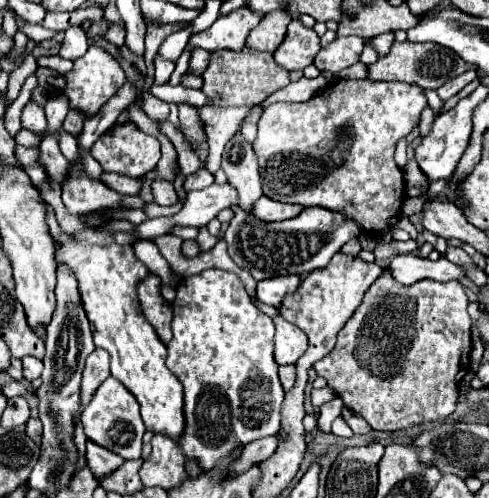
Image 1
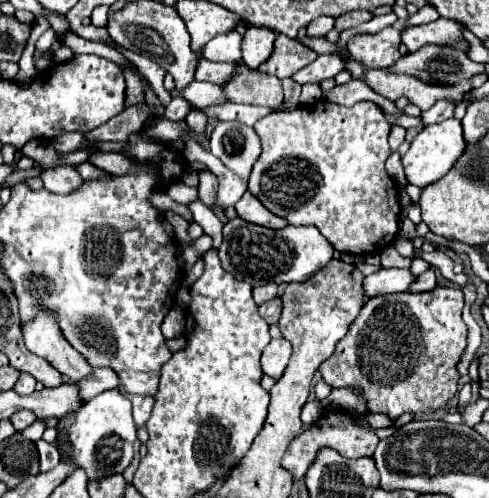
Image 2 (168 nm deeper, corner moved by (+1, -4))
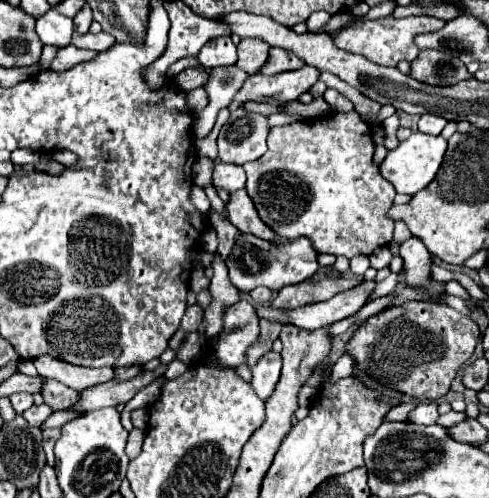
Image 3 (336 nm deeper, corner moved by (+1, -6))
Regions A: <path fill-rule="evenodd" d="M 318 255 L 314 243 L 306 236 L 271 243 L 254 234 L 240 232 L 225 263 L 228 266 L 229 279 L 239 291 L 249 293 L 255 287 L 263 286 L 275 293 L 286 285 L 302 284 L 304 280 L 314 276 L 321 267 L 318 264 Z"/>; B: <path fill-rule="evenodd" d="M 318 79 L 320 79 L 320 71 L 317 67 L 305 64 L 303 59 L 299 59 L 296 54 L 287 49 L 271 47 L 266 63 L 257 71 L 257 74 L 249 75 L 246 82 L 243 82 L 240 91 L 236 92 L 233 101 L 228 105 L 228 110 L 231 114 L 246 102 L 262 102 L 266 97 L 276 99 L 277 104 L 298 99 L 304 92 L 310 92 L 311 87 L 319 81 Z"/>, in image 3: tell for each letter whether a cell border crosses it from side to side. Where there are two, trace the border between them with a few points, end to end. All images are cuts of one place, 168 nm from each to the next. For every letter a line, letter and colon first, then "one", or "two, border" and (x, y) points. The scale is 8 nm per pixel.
A: one
B: two, border (305, 64), (299, 68), (284, 70), (270, 76), (257, 74)

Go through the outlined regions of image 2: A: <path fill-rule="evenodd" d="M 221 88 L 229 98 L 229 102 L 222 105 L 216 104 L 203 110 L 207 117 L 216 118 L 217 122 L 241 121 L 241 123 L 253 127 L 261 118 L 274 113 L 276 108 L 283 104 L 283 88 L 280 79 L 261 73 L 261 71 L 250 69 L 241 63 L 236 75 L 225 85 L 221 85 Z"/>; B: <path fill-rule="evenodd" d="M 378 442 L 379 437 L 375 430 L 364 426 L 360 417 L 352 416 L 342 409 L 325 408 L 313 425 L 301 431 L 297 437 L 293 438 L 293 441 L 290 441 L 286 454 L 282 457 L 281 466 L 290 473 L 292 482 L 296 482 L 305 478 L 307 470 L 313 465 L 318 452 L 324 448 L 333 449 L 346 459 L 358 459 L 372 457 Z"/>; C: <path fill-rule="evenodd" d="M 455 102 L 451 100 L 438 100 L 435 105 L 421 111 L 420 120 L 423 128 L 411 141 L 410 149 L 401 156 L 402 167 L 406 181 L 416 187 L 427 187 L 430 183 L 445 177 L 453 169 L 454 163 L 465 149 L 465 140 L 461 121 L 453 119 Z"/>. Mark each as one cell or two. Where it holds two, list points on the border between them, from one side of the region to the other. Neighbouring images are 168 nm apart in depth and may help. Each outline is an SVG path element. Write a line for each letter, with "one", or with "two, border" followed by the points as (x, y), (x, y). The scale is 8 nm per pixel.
A: two, border (229, 102), (266, 105), (275, 109)
B: one
C: two, border (452, 118), (446, 118), (423, 126)

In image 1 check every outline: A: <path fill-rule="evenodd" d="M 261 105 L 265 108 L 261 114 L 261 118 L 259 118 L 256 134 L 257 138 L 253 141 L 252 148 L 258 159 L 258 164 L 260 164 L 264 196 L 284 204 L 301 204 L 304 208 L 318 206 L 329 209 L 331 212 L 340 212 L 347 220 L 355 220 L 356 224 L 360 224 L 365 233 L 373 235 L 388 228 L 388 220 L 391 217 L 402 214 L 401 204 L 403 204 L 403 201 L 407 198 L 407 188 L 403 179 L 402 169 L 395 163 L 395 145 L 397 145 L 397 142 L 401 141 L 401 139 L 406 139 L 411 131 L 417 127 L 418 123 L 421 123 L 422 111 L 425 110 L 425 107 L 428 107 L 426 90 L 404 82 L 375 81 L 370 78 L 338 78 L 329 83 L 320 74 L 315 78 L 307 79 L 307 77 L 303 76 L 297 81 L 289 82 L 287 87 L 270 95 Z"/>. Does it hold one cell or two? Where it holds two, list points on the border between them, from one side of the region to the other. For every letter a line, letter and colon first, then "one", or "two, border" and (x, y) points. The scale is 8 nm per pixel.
A: two, border (328, 82), (317, 94), (307, 100), (298, 102), (277, 101), (265, 107)

